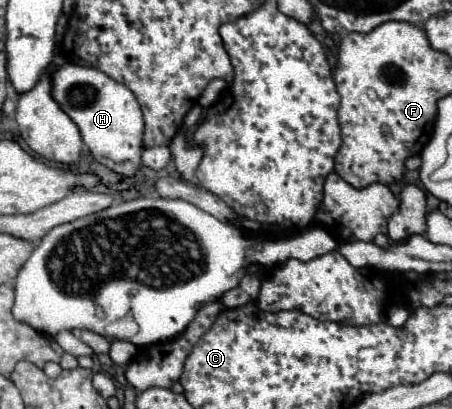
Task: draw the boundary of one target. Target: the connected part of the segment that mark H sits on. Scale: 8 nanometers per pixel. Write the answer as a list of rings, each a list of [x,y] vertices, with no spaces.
[[[63,64],[51,72],[53,98],[77,124],[93,158],[121,176],[135,176],[141,168],[143,116],[133,92],[97,68]]]

